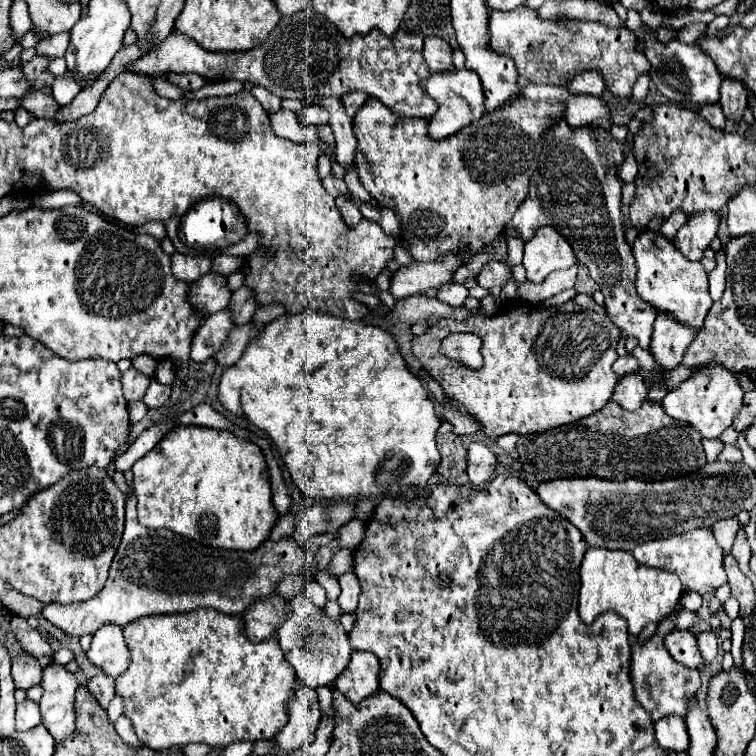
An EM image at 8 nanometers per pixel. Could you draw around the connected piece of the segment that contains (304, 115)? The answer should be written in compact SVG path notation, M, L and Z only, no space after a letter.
M306 106L302 112L300 112L300 122L302 124L326 124L328 122L328 112L322 108L322 106Z

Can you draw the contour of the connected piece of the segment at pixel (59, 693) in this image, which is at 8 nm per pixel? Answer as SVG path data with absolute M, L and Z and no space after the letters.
M48 662L42 672L42 724L56 742L66 740L74 732L74 692L80 686L78 678L62 664Z

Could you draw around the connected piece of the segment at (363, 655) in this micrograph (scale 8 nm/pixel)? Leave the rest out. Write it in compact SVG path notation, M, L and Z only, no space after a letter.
M354 650L350 656L348 666L344 668L342 676L334 680L334 688L338 688L340 694L344 694L354 704L362 702L366 696L372 696L378 692L378 658L370 652L358 652Z

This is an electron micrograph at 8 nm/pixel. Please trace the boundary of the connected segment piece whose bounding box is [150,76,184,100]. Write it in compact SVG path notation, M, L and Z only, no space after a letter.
M154 76L154 78L150 78L152 80L152 86L154 86L154 92L158 92L158 96L162 96L162 98L170 98L170 100L176 100L176 98L182 98L182 90L180 88L176 88L174 84L170 84L166 78L162 78L162 76Z

